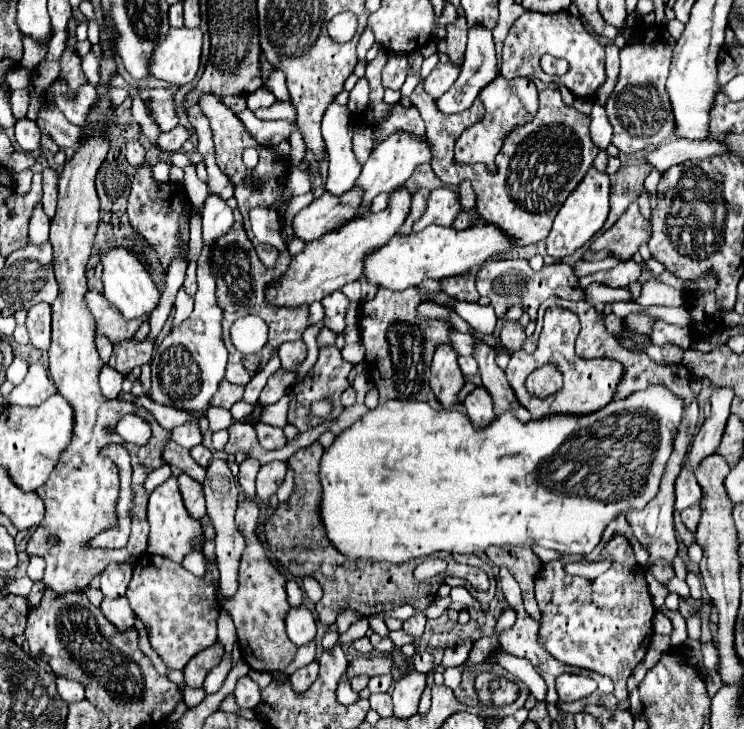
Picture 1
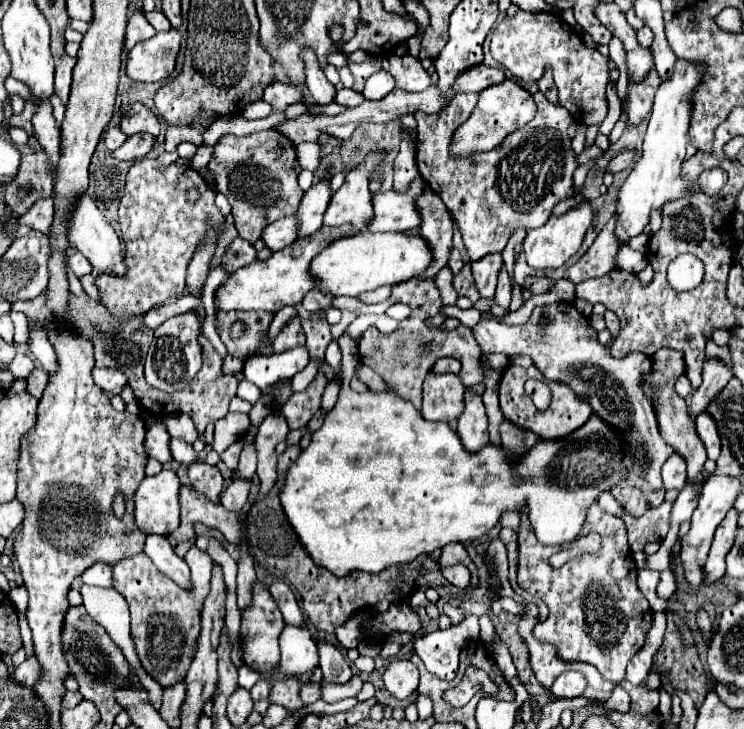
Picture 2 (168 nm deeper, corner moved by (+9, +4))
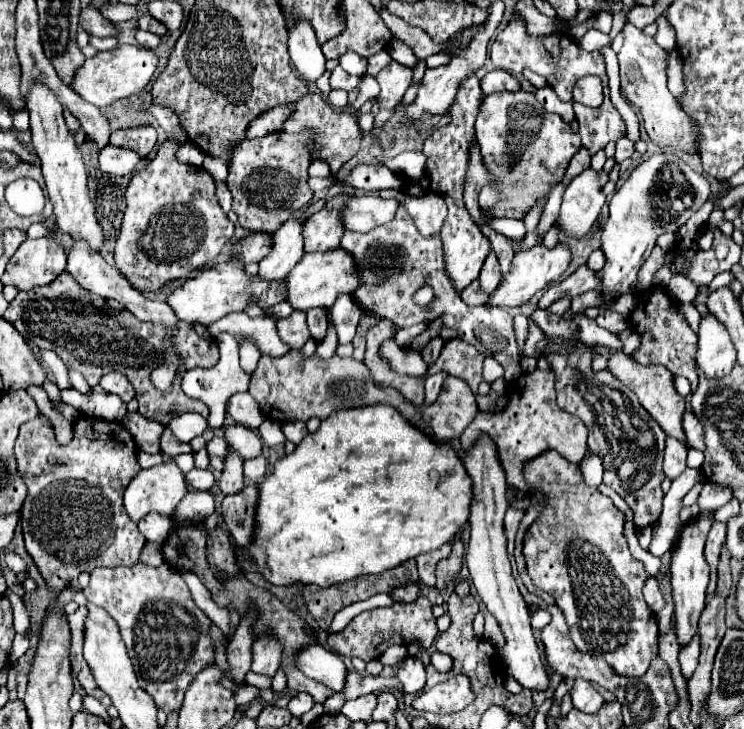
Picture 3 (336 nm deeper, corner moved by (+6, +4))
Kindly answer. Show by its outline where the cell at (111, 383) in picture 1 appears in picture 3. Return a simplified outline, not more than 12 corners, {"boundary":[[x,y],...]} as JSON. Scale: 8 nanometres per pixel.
{"boundary":[[119,372],[103,376],[99,386],[123,402],[135,396],[127,376]]}

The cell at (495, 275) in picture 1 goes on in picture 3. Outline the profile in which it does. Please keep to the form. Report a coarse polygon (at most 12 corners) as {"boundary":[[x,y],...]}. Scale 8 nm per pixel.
{"boundary":[[491,252],[481,268],[479,284],[491,294],[501,284],[497,256]]}

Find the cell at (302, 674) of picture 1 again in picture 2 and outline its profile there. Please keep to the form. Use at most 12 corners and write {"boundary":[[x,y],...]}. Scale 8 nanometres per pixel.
{"boundary":[[280,678],[272,684],[268,702],[288,712],[302,708],[298,678]]}

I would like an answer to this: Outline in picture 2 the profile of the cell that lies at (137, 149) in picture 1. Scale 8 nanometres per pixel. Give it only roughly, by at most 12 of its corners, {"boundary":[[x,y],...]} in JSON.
{"boundary":[[118,126],[106,130],[104,144],[108,150],[116,150],[124,144],[126,136]]}

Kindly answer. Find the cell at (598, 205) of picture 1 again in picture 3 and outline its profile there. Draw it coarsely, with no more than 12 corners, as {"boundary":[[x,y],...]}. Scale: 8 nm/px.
{"boundary":[[537,244],[513,258],[489,296],[519,306],[569,268],[571,248]]}

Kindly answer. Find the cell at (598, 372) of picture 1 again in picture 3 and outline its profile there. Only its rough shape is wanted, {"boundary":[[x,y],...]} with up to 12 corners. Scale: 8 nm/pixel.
{"boundary":[[551,370],[523,372],[503,412],[461,434],[499,448],[507,484],[529,492],[523,464],[557,450],[579,464],[587,426],[557,406]]}

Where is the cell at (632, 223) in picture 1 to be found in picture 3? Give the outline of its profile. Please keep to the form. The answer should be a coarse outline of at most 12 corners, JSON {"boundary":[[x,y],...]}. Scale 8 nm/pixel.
{"boundary":[[583,264],[571,276],[547,288],[539,308],[565,296],[599,290],[597,270]]}

